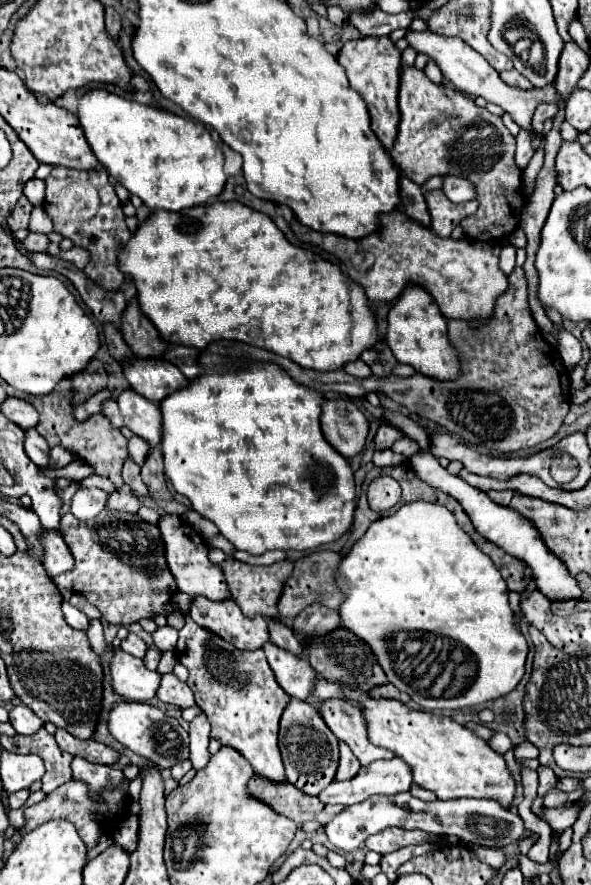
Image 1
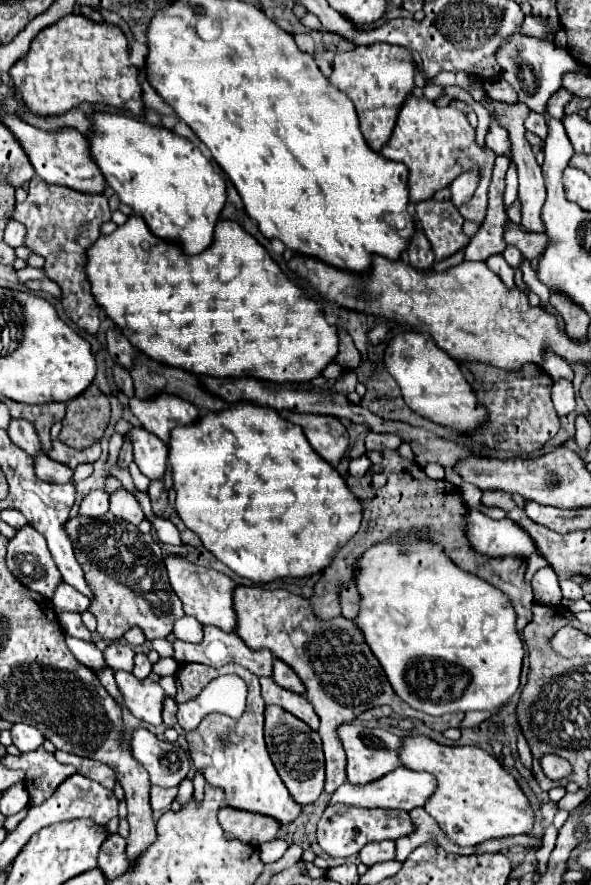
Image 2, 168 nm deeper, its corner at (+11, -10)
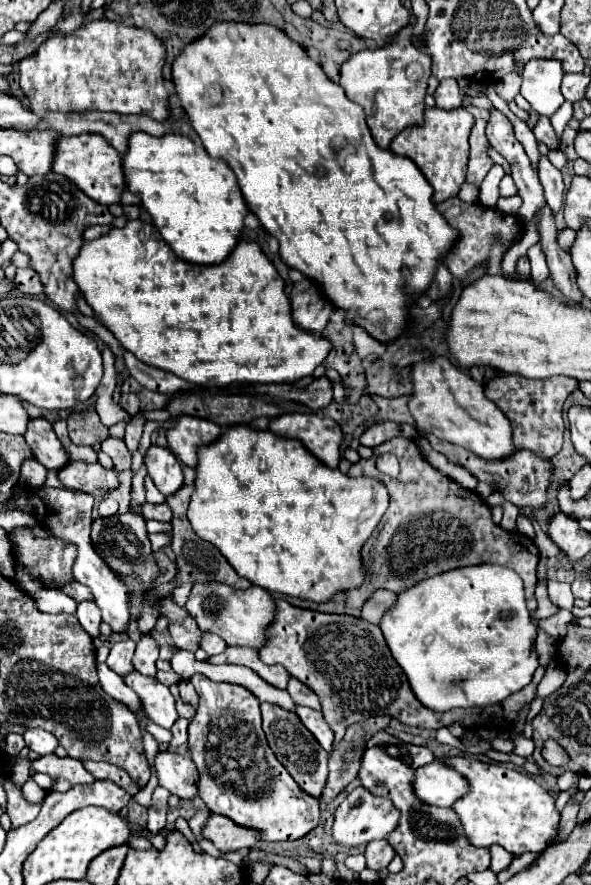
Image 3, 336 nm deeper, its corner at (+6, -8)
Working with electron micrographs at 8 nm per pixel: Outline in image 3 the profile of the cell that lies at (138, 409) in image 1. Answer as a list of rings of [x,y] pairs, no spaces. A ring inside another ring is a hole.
[[[151,445],[145,455],[147,473],[163,495],[173,495],[183,485],[183,471],[177,457],[159,445]]]

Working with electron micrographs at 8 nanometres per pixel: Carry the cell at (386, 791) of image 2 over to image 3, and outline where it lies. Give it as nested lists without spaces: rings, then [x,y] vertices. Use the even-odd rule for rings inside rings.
[[[435,759],[433,763],[417,769],[413,791],[417,799],[425,801],[427,805],[451,807],[467,793],[467,781],[457,771]]]

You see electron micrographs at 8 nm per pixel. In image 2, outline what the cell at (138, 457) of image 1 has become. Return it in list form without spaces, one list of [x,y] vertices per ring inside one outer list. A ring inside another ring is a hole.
[[[130,463],[130,473],[132,473],[132,481],[134,481],[134,487],[142,493],[148,491],[148,485],[150,485],[150,479],[146,475],[140,473],[140,469],[136,467],[136,463]]]

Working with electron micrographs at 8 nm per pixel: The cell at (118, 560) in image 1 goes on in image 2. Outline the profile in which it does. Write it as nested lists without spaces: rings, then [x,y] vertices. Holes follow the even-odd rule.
[[[112,513],[100,517],[74,517],[68,521],[66,531],[76,545],[76,559],[86,571],[88,585],[96,595],[90,613],[98,619],[98,635],[118,641],[130,627],[138,625],[146,639],[166,639],[174,623],[184,617],[184,611],[178,595],[170,587],[160,545],[152,535],[140,533],[136,525]]]

